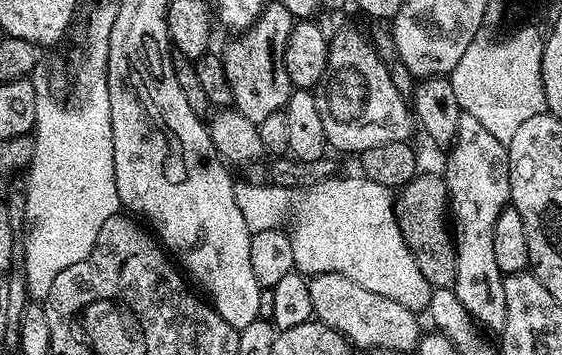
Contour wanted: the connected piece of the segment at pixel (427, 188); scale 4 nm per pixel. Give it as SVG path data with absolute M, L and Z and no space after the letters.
M418 173L406 186L400 187L395 194L395 209L397 211L397 223L399 232L403 234L403 240L415 260L419 264L419 272L434 288L452 288L455 284L455 268L457 267L457 248L455 239L447 225L447 203L449 192L445 189L445 180L440 173Z

